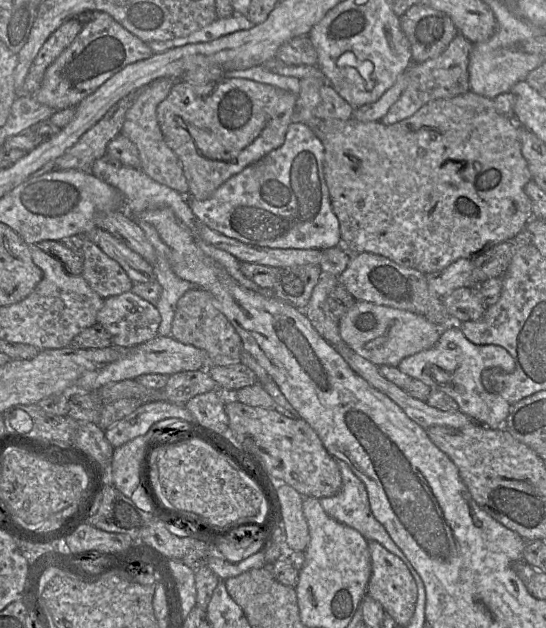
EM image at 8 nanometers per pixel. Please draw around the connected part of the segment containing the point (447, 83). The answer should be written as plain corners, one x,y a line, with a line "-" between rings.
458,34
438,57
423,63
412,63
407,69
408,84
400,98
390,107
380,122
390,125
412,116
422,106
438,99
451,99
470,91
469,55
474,44

